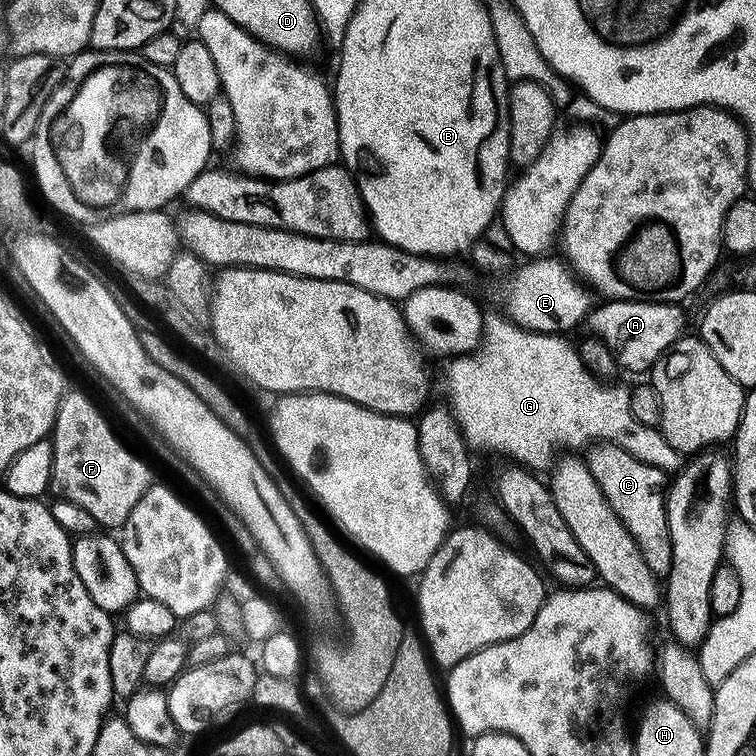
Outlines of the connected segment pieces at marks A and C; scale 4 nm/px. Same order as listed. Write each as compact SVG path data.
M608 300L601 308L591 309L591 331L618 354L621 369L647 373L685 331L684 312L680 308L683 307L679 303L664 304L660 300Z
M603 442L587 449L586 463L590 474L594 474L594 482L598 482L602 494L606 494L606 502L610 502L614 514L618 514L626 530L630 530L638 550L642 550L646 566L650 566L656 577L667 577L672 561L672 547L666 518L668 493L665 472L658 466L650 466L634 458L634 454L622 450L616 444Z

